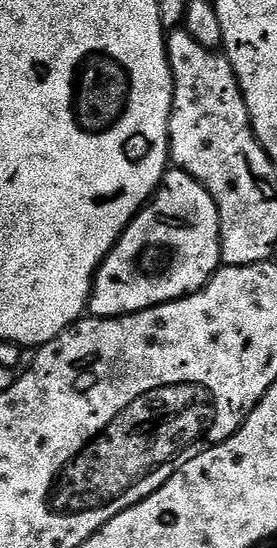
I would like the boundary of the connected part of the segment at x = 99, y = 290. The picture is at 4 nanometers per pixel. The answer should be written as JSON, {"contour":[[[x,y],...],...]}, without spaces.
{"contour":[[[178,167],[164,173],[160,187],[151,200],[136,213],[120,235],[119,242],[96,272],[92,282],[92,297],[88,300],[88,312],[93,317],[129,316],[171,300],[181,300],[208,285],[215,272],[222,267],[220,259],[220,215],[218,206],[209,192],[194,177]]]}

